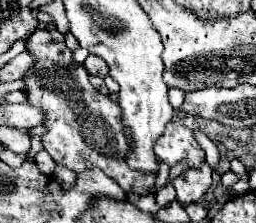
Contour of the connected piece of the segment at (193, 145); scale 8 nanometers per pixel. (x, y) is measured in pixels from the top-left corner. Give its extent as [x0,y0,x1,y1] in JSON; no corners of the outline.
[153,119,205,167]

